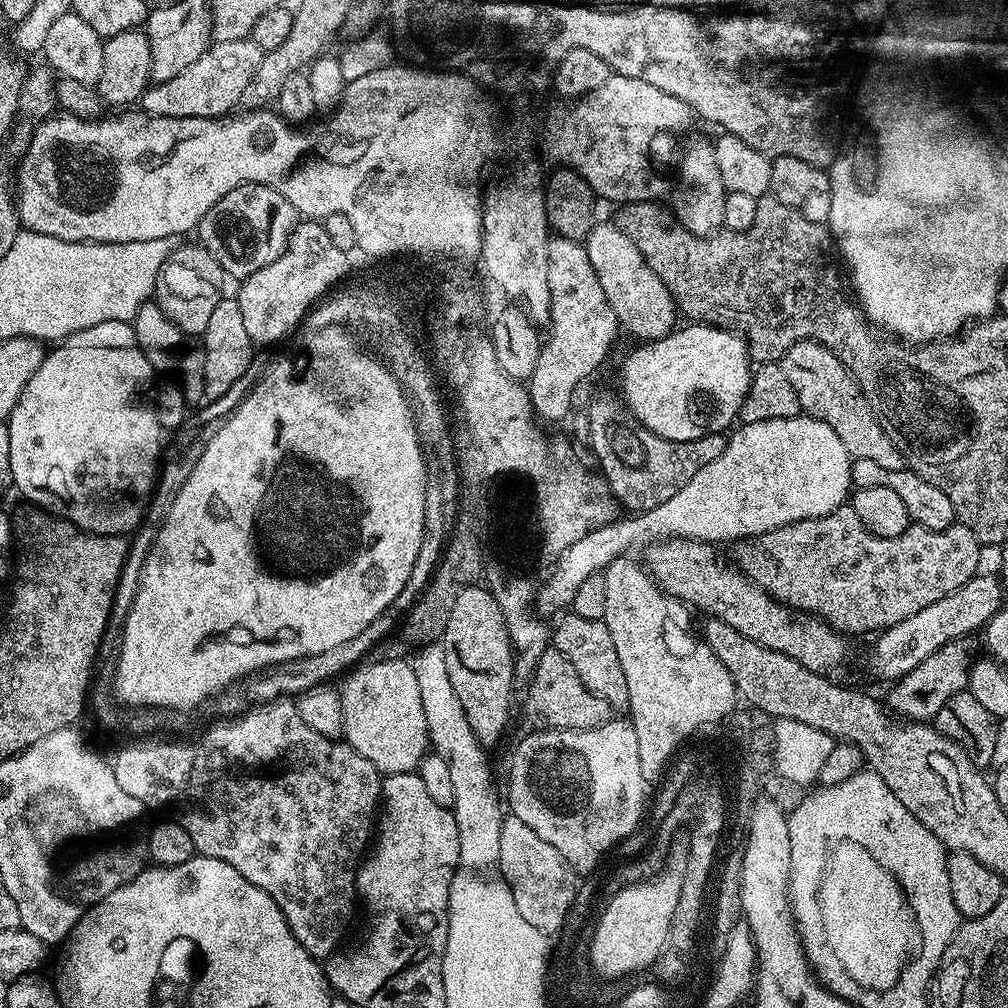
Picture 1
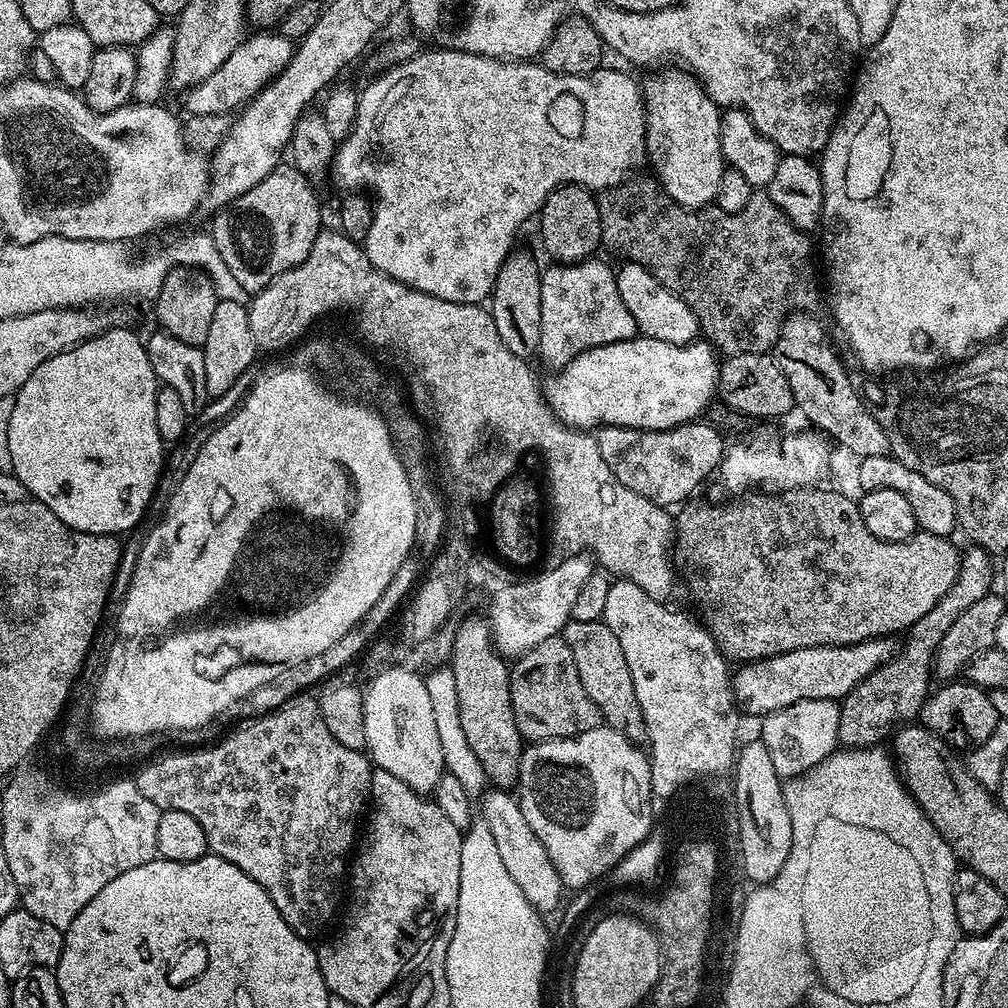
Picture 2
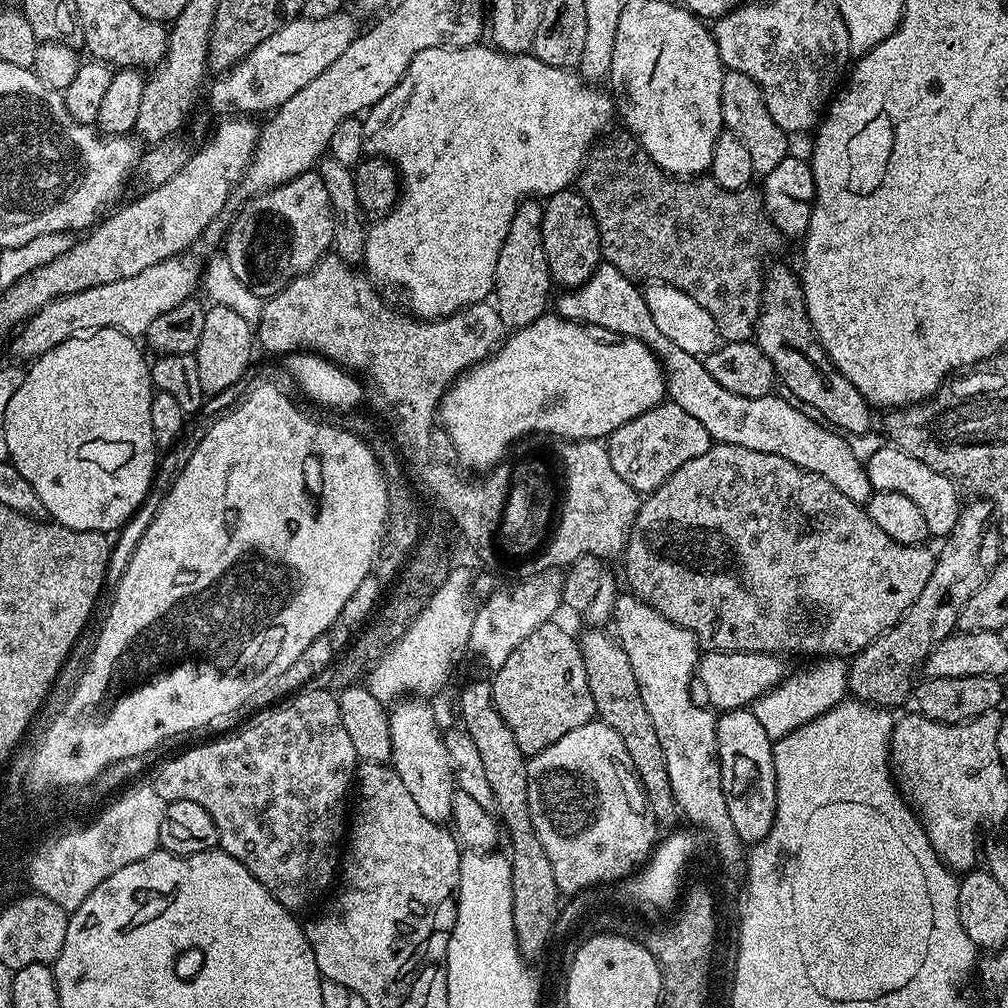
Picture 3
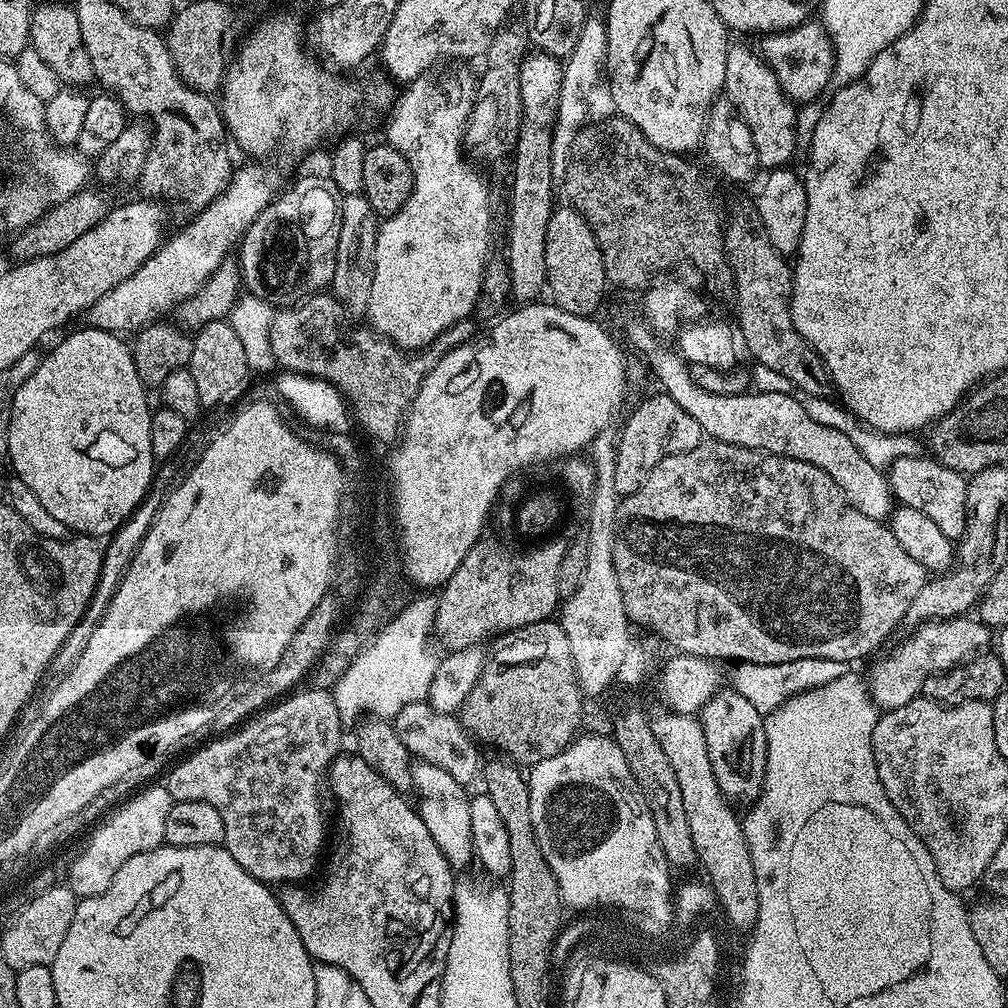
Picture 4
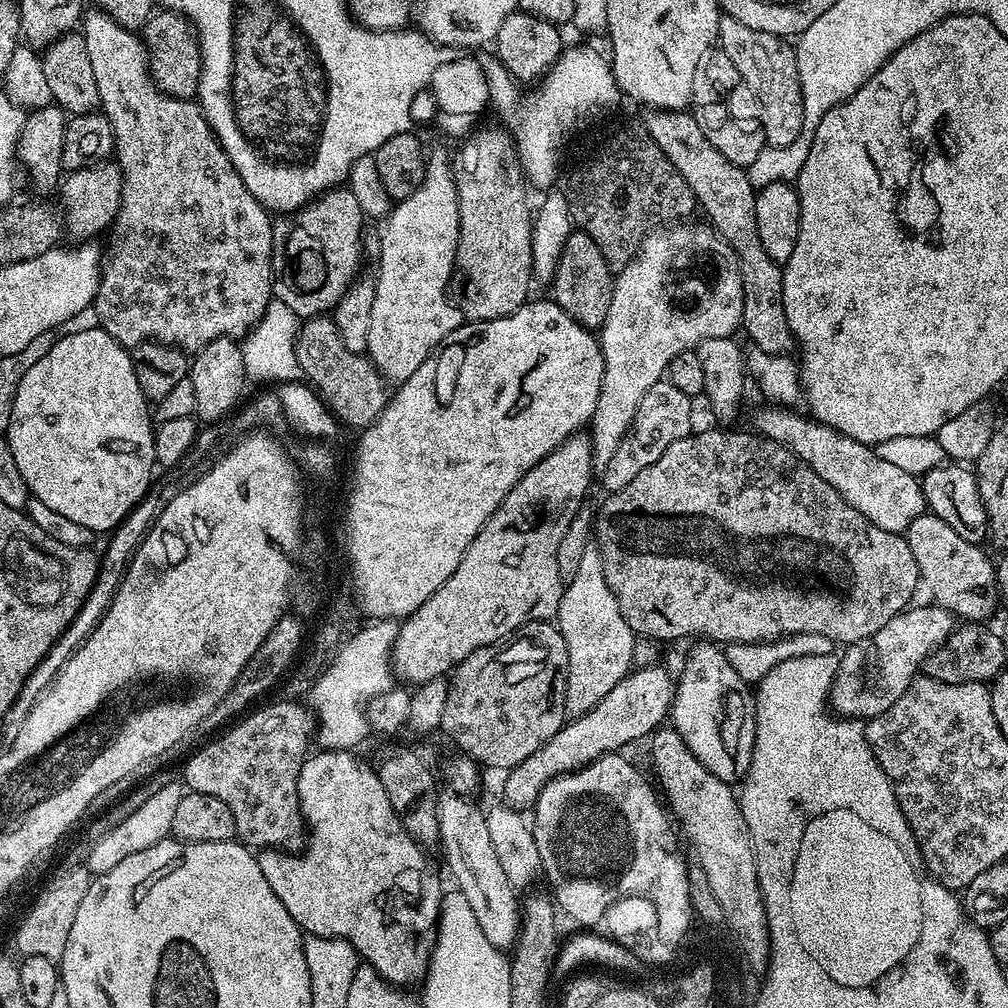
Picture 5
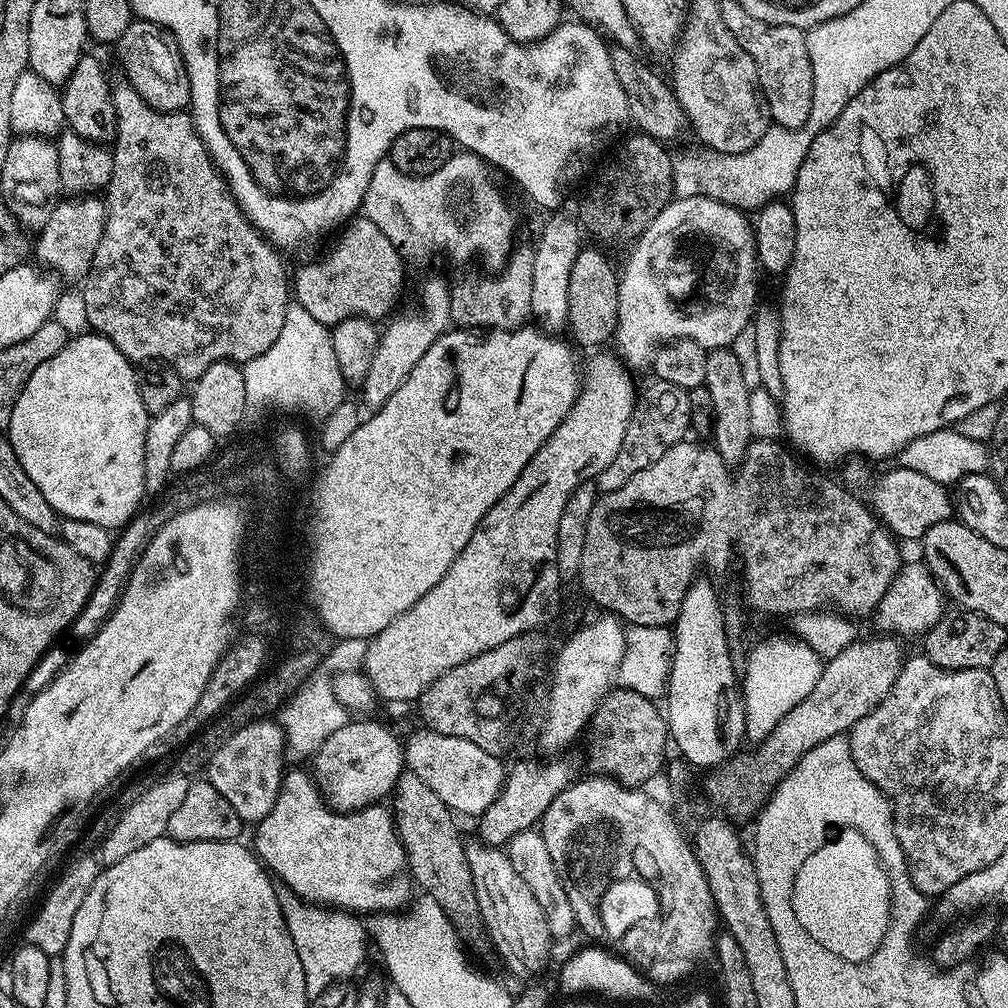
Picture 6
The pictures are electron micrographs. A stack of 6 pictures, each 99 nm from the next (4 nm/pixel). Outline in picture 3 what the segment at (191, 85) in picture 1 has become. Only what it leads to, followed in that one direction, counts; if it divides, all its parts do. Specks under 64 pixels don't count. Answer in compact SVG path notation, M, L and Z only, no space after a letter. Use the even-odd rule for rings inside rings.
M347 11L334 14L334 18L291 20L278 34L270 34L266 42L258 42L246 58L219 77L212 88L212 108L224 114L271 113L280 108L286 98L294 98L302 86L314 82L330 62L334 62L354 42L358 35L356 20Z

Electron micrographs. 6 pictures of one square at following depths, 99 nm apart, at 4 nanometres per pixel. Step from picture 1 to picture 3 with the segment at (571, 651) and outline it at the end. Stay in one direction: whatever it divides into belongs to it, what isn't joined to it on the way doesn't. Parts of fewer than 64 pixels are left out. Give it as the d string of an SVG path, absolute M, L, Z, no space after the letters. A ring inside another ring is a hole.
M588 630L592 632L579 633L578 643L580 645L580 653L582 654L582 662L586 666L586 678L590 682L590 694L594 698L594 706L596 707L596 716L606 726L610 726L610 730L614 730L614 734L618 734L618 738L622 738L622 746L626 746L626 754L630 754L630 762L634 766L636 775L640 778L640 785L644 788L644 797L648 799L648 807L651 808L654 818L656 819L657 825L661 829L668 830L673 827L671 825L675 822L676 816L678 820L678 809L676 806L676 799L674 794L670 790L670 774L666 774L666 754L662 754L662 742L658 742L658 730L654 730L654 722L650 722L650 714L646 714L646 702L642 702L642 694L640 693L640 687L638 686L638 678L634 678L634 666L630 666L630 658L626 658L626 650L620 645L619 640L613 638L611 635L608 636L604 633L604 630Z

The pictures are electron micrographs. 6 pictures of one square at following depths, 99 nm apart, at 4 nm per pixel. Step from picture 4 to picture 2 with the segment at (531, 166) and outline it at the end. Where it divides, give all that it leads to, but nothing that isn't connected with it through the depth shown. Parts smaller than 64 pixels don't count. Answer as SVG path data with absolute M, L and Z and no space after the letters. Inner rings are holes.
M513 250L504 259L502 270L498 270L498 278L492 287L490 311L494 318L494 326L498 326L498 334L502 342L506 342L506 350L510 354L532 358L537 355L542 334L542 282L539 264L528 252Z

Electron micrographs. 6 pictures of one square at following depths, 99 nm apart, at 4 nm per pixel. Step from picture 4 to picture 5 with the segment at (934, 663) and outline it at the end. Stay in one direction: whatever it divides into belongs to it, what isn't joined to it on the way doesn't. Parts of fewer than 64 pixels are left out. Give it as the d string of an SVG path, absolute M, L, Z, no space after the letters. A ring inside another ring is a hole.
M927 602L921 608L909 606L899 612L878 634L862 638L857 644L847 645L844 656L839 657L840 665L827 699L835 715L850 720L869 721L882 714L902 698L902 694L924 667L924 660L952 633L954 617L952 613Z

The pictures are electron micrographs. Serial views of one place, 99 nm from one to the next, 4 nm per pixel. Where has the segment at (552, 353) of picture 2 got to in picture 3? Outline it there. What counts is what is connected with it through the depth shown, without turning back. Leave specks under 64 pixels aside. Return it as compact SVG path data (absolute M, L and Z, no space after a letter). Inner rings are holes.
M601 263L581 288L565 291L564 297L557 304L555 301L554 308L564 319L573 320L575 324L589 324L617 332L620 336L632 336L635 340L641 340L660 361L671 403L682 406L686 414L698 418L698 422L702 422L702 426L706 426L712 435L713 441L786 458L842 490L850 502L867 505L873 491L865 465L856 457L855 450L847 444L849 441L839 431L829 430L819 419L797 407L791 399L783 400L777 394L762 398L742 398L718 386L718 382L714 382L714 378L710 378L704 369L701 357L691 356L681 350L658 330L647 309L647 302L644 301L644 292L636 288L639 288L637 281L622 274L622 270Z

